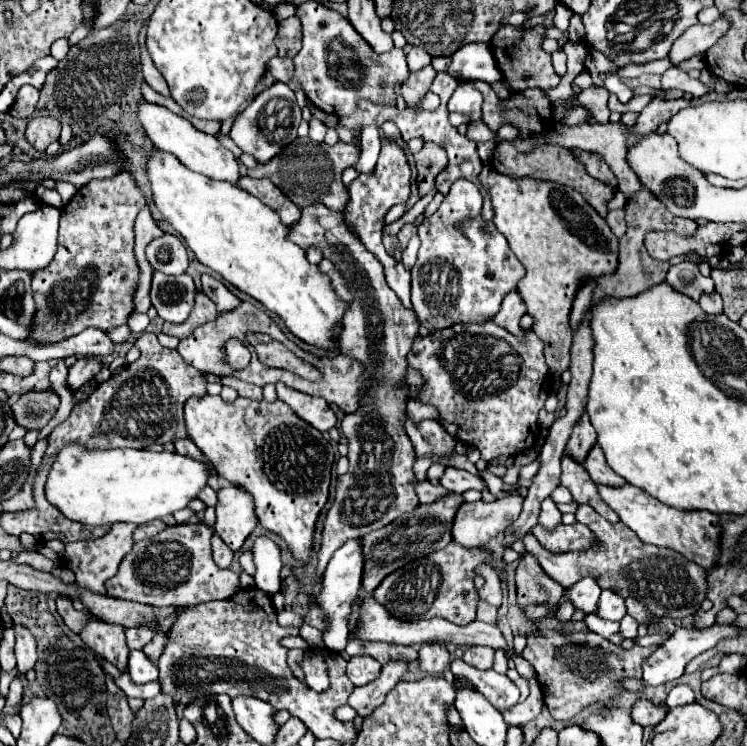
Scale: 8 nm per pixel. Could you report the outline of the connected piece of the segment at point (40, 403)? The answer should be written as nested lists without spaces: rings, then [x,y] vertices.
[[[54,390],[46,392],[28,392],[12,406],[16,422],[28,430],[40,430],[56,414],[60,406],[60,396]]]

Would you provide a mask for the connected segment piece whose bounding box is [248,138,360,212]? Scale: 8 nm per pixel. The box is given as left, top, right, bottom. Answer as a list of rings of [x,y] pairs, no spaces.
[[[296,138],[292,144],[288,144],[286,150],[282,150],[270,162],[262,164],[260,168],[248,170],[248,176],[272,180],[300,208],[310,206],[314,202],[322,202],[330,210],[342,212],[348,202],[348,190],[342,184],[342,172],[344,168],[352,166],[358,160],[358,156],[360,156],[360,148],[354,144],[338,142],[334,146],[328,146],[324,142],[316,144],[310,138]]]

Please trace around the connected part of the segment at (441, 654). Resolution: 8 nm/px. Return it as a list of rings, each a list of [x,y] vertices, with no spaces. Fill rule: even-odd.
[[[424,644],[418,652],[420,672],[430,676],[442,676],[446,666],[450,664],[450,654],[440,644]]]

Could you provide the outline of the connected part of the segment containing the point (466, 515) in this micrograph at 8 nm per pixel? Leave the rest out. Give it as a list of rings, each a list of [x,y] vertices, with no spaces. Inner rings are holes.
[[[504,496],[490,504],[482,500],[472,504],[464,502],[454,516],[452,540],[466,548],[478,548],[486,544],[518,518],[522,500],[522,496]]]

